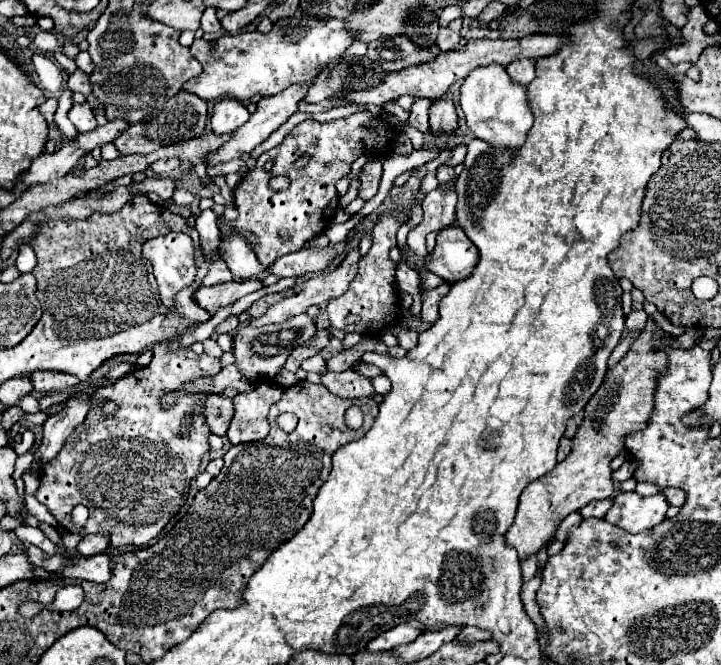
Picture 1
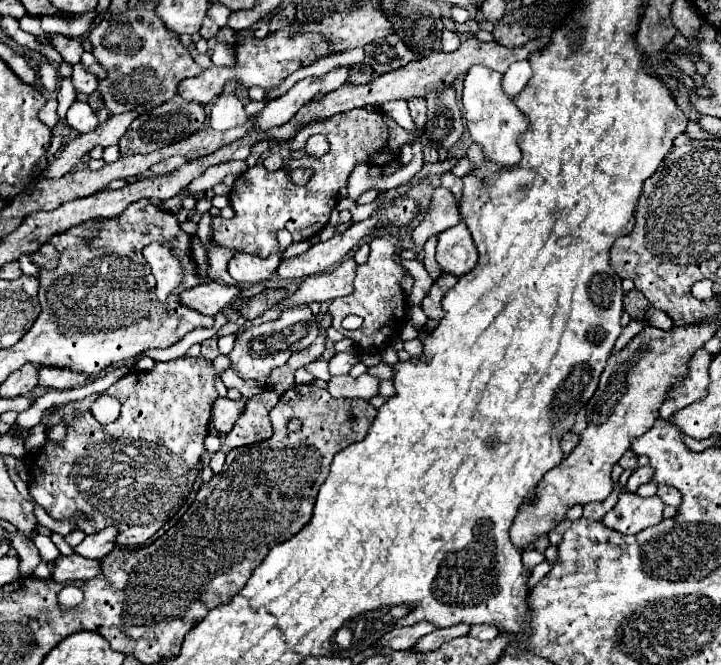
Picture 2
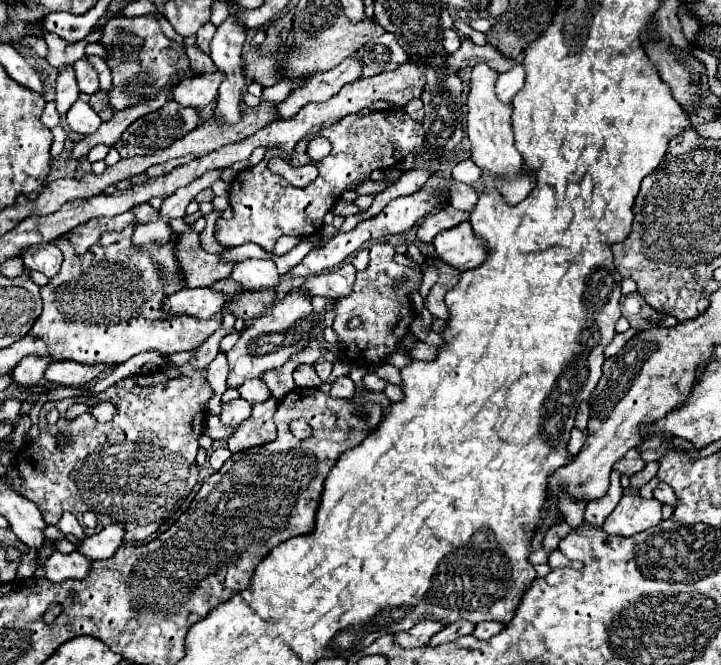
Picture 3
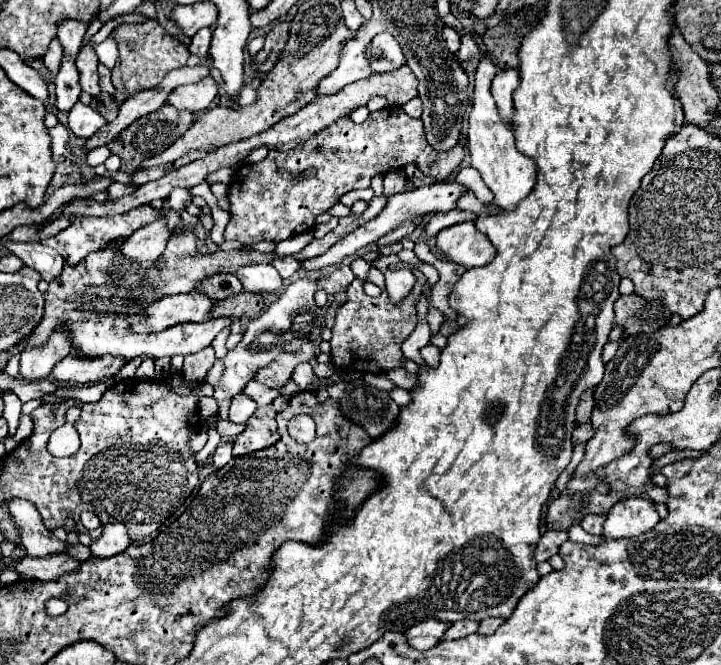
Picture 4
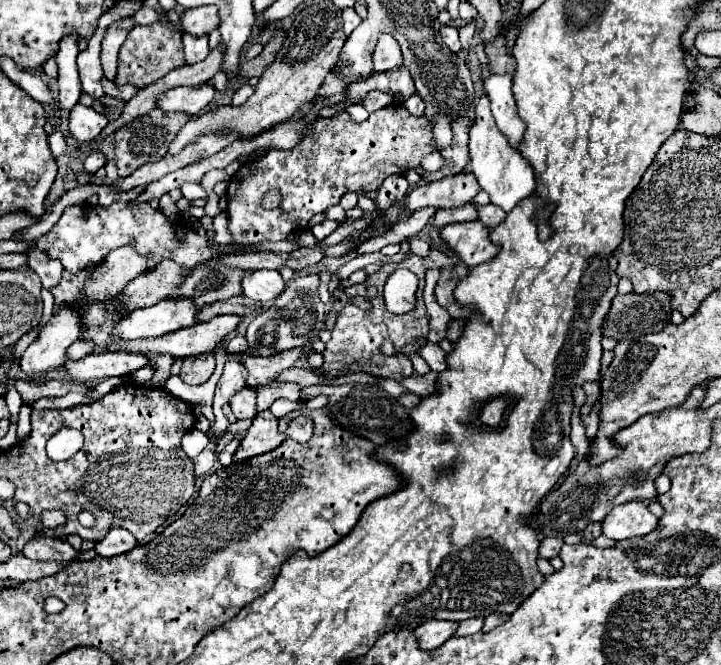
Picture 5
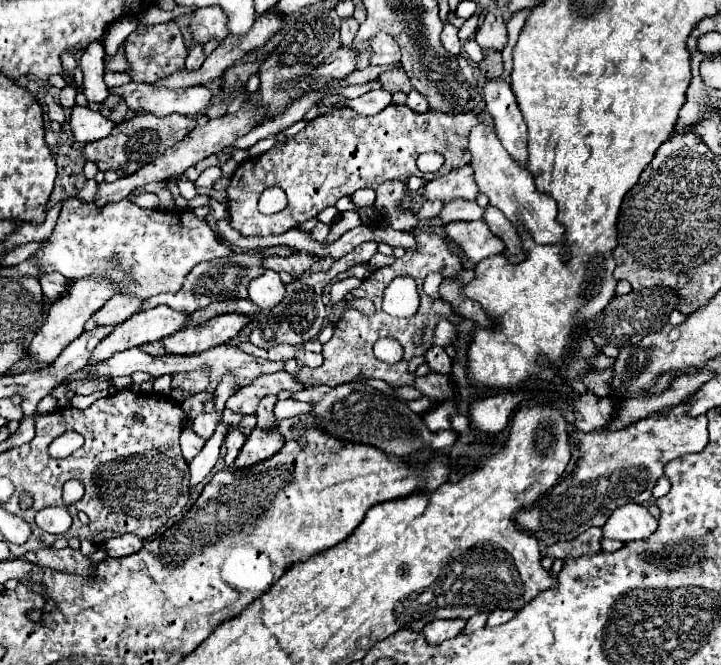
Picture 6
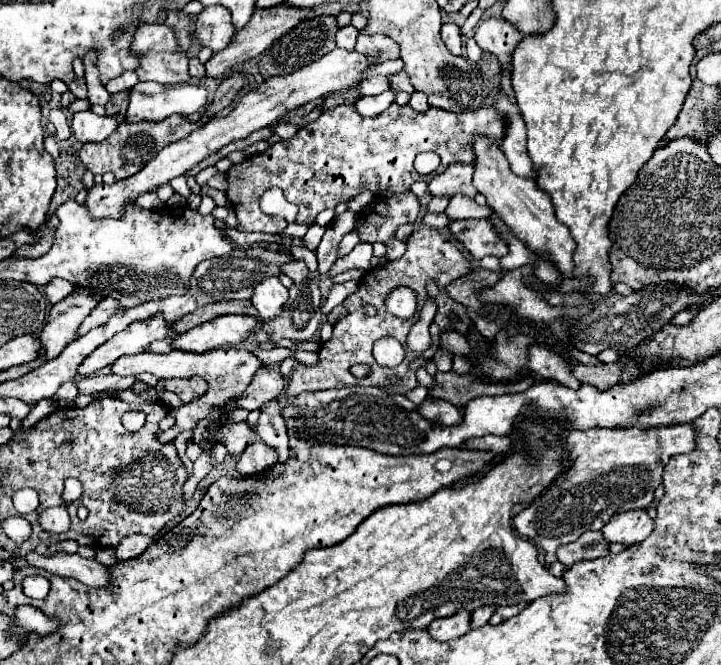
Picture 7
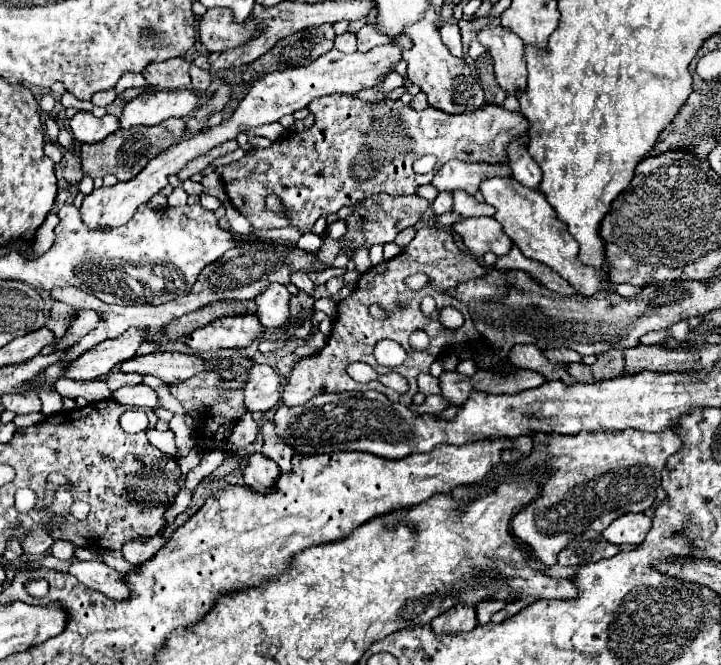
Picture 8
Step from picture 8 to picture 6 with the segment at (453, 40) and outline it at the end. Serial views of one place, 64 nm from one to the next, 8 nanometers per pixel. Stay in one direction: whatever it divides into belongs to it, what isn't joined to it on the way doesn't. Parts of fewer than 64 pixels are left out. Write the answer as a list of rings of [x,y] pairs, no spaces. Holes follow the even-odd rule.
[[[444,24],[444,30],[442,30],[442,44],[444,44],[444,48],[450,52],[450,54],[454,54],[454,56],[458,56],[460,52],[462,52],[462,46],[460,46],[460,40],[458,40],[458,28],[456,26],[452,26],[452,24]]]

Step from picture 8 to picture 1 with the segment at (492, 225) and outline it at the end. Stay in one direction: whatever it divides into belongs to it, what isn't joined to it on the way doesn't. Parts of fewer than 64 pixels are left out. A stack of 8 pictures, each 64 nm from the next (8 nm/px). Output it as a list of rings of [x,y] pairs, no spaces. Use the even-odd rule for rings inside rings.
[[[448,226],[438,232],[438,242],[432,256],[426,258],[426,268],[442,280],[458,282],[472,274],[478,264],[478,248],[468,240],[460,226]]]

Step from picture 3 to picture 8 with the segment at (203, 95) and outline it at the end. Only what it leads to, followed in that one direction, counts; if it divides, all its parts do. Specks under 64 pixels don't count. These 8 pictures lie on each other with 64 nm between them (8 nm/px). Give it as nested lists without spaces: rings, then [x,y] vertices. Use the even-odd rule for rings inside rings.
[[[162,90],[154,94],[140,94],[124,106],[120,128],[156,126],[168,118],[190,116],[198,106],[200,96],[192,90]]]

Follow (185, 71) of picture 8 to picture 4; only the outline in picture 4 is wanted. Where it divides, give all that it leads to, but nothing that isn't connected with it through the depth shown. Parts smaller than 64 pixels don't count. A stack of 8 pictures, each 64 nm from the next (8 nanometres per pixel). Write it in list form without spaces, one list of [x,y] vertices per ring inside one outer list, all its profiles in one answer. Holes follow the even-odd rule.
[[[156,20],[144,22],[144,24],[122,24],[110,34],[120,50],[120,58],[116,68],[112,70],[112,84],[116,88],[116,100],[122,102],[130,94],[136,94],[140,90],[154,88],[170,70],[186,66],[188,60],[188,48],[170,36]]]

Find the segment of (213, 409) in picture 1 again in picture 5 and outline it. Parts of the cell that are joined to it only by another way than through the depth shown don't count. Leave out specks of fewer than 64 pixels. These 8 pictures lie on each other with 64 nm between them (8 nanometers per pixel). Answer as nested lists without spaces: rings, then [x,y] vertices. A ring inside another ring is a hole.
[[[242,388],[232,396],[230,408],[238,420],[256,416],[256,392],[252,388]]]

